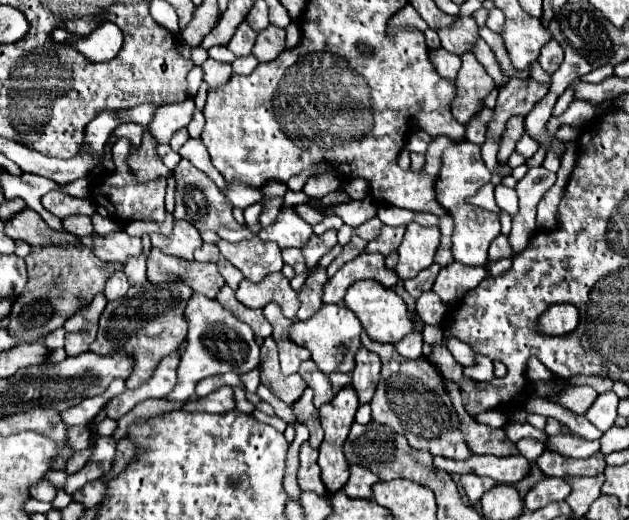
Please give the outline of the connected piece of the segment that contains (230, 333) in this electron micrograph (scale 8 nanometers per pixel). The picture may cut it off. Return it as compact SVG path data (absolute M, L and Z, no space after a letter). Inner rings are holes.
M193 294L193 298L185 308L185 320L189 324L187 348L177 368L177 386L167 396L169 400L187 402L189 396L195 394L197 382L207 376L217 376L227 372L245 374L259 366L259 346L255 342L253 330L223 306L219 308L217 300L209 300L203 294Z

